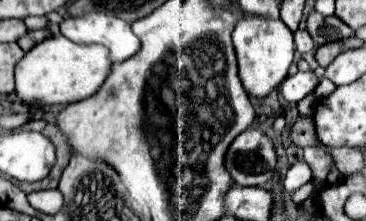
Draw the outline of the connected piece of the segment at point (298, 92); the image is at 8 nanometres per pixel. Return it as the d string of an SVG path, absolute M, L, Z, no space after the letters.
M297 72L293 76L287 76L279 88L287 102L297 104L305 96L309 96L317 88L317 84L319 84L319 78L313 72Z

